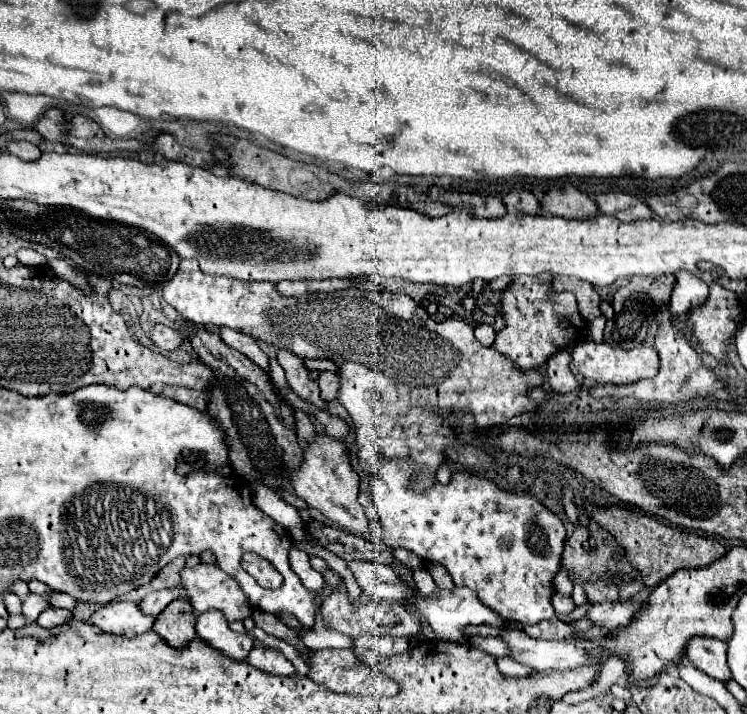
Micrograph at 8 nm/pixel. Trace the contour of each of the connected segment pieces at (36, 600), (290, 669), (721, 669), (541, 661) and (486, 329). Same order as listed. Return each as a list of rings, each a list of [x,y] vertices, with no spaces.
[[[31,593],[27,597],[27,601],[23,601],[23,617],[27,619],[27,623],[33,623],[39,617],[41,611],[45,611],[45,609],[49,609],[50,607],[51,605],[47,603],[47,599]]]
[[[253,647],[251,653],[247,655],[247,663],[265,673],[273,673],[273,675],[293,675],[295,673],[293,663],[285,659],[281,651],[269,649],[269,647]]]
[[[695,637],[689,641],[685,655],[697,669],[707,673],[709,677],[723,683],[731,679],[731,671],[727,667],[727,643],[707,637]]]
[[[503,629],[499,635],[501,641],[511,651],[511,659],[527,665],[535,671],[547,671],[547,669],[569,669],[587,665],[593,661],[593,657],[581,647],[581,641],[543,641],[533,639],[525,635],[519,629]]]
[[[477,325],[477,327],[475,327],[475,337],[479,339],[481,345],[491,347],[493,341],[495,341],[495,331],[493,331],[491,325]]]

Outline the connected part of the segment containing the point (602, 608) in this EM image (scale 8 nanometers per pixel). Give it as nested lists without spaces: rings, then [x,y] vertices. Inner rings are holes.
[[[633,601],[599,603],[599,605],[589,605],[585,617],[591,621],[593,627],[605,627],[613,631],[617,627],[627,625],[639,609],[641,609],[641,603],[633,603]]]

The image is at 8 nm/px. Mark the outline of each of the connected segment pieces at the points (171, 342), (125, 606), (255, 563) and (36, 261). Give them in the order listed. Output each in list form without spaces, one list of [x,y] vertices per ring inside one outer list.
[[[155,325],[151,331],[151,341],[165,351],[173,351],[183,343],[183,337],[179,335],[179,331],[175,331],[173,327],[167,325]]]
[[[111,601],[93,613],[91,623],[105,633],[135,637],[147,633],[153,627],[153,619],[143,615],[135,601]]]
[[[245,553],[241,557],[241,565],[261,587],[273,587],[275,589],[281,585],[281,575],[277,573],[277,569],[273,569],[271,563],[267,559],[259,557],[257,553]]]
[[[19,249],[17,251],[17,259],[19,259],[21,265],[27,265],[27,267],[47,265],[47,259],[43,255],[39,255],[37,251],[33,251],[33,249]]]

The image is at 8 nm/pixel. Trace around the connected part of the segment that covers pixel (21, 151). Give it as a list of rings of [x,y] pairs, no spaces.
[[[11,141],[11,143],[7,143],[7,151],[17,155],[23,161],[37,161],[41,157],[39,147],[33,143],[27,143],[27,141]]]

